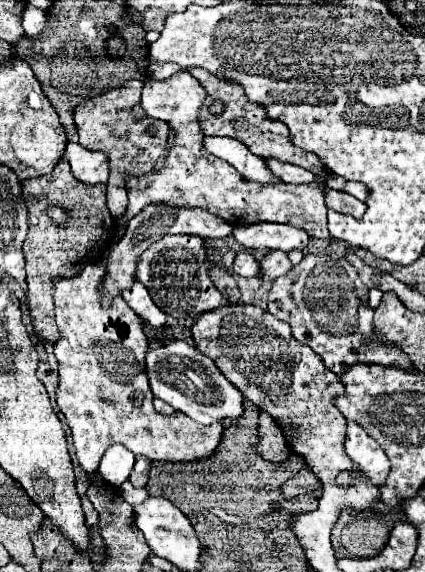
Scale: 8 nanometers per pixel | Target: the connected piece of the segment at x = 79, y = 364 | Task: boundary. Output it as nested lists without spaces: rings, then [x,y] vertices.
[[[99,262],[87,264],[79,276],[73,278],[55,278],[53,280],[53,298],[55,298],[55,318],[61,338],[53,344],[53,352],[59,362],[59,388],[57,388],[57,404],[65,414],[71,434],[77,460],[85,472],[95,472],[105,448],[113,442],[125,444],[135,456],[145,456],[149,460],[163,462],[193,462],[209,458],[223,436],[221,422],[213,422],[209,426],[201,426],[193,422],[187,414],[175,412],[173,416],[163,416],[153,408],[153,392],[145,374],[145,352],[147,352],[147,336],[143,332],[141,320],[123,298],[117,298],[109,310],[103,310],[99,304],[97,284],[101,282],[105,270]]]

